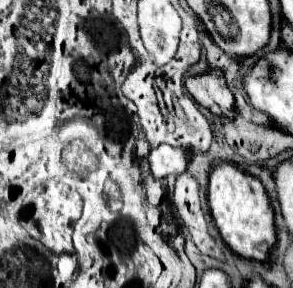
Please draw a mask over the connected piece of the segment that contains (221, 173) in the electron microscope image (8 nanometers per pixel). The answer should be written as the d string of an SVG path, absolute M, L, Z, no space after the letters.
M228 161L214 165L208 175L208 205L224 243L234 253L256 261L266 261L270 257L276 243L274 213L268 203L266 189L256 177Z

